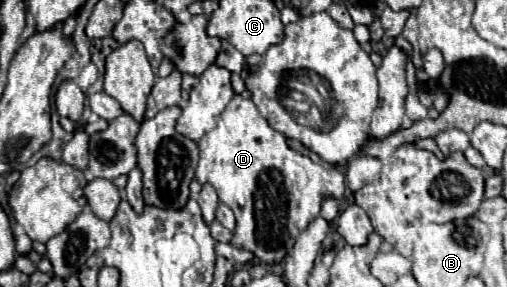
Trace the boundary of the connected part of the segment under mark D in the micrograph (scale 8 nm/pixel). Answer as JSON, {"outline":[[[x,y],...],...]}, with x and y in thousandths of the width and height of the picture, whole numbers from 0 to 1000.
{"outline":[[[464,328],[448,376],[432,397],[428,439],[393,488],[393,544],[396,551],[385,606],[389,627],[396,641],[420,641],[432,697],[464,739],[467,787],[460,801],[456,850],[499,878],[523,920],[550,920],[574,878],[590,808],[602,801],[606,780],[629,746],[633,697],[641,683],[677,690],[680,613],[669,592],[641,585],[598,544],[594,530],[578,523],[566,502],[566,481],[554,460],[538,453],[511,397],[499,348],[479,341],[471,328]]]}

